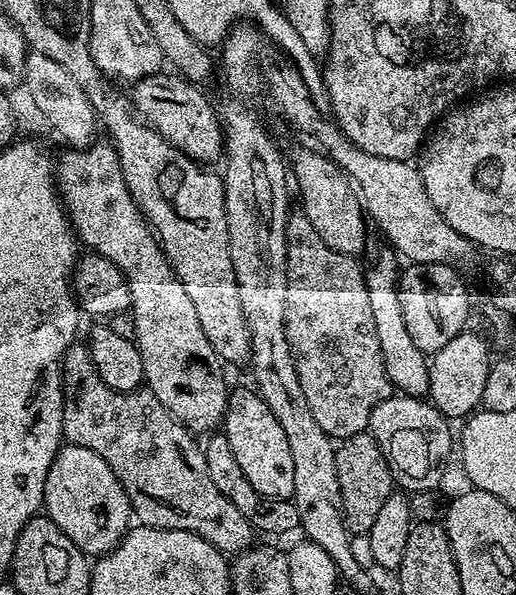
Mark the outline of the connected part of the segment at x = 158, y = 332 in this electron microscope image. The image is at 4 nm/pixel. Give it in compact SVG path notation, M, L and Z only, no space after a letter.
M93 143L87 148L69 148L54 165L54 180L58 196L76 234L85 250L105 257L122 271L130 287L135 342L142 355L142 367L147 392L153 393L193 434L211 434L224 423L230 385L224 382L224 373L216 367L199 367L180 359L217 358L202 323L194 311L194 302L186 295L186 287L172 270L168 256L152 232L140 208L134 203L122 175L116 146L111 143Z

